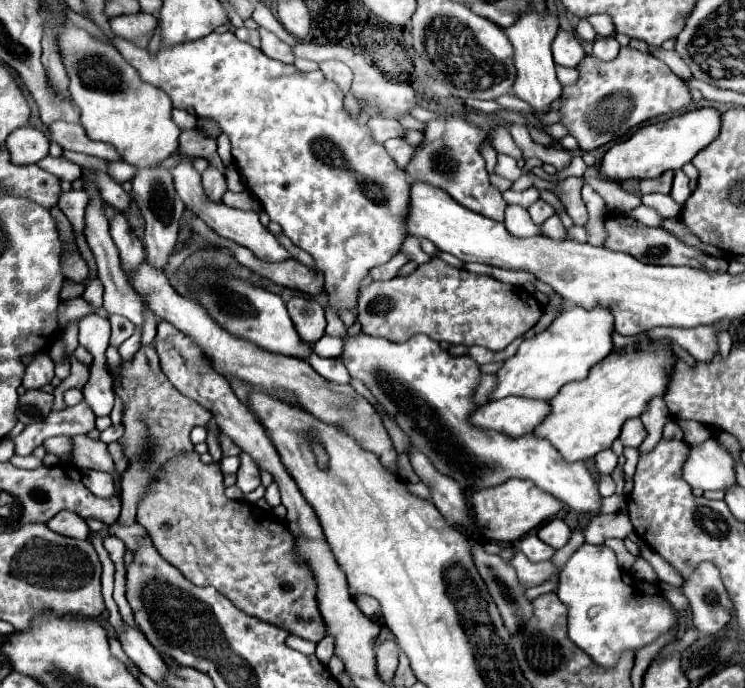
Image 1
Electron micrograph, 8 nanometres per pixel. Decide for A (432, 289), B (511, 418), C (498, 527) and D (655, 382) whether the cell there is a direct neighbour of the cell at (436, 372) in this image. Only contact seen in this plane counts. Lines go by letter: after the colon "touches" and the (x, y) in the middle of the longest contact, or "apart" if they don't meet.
A: touches (400, 342)
B: touches (495, 429)
C: touches (526, 479)
D: touches (557, 449)

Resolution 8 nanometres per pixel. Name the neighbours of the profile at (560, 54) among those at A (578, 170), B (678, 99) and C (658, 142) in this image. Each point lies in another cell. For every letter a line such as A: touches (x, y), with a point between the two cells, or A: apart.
A: apart
B: touches (581, 59)
C: apart

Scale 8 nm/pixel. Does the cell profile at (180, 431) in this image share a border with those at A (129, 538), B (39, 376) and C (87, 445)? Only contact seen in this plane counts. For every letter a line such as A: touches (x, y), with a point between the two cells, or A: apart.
A: touches (126, 523)
B: apart
C: touches (120, 485)

